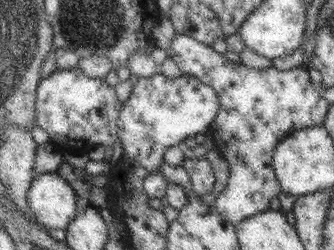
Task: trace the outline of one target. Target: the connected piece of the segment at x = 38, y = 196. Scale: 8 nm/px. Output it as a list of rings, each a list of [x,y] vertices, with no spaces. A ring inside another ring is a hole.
[[[56,170],[37,174],[27,199],[40,224],[66,230],[79,213],[77,196],[74,186]]]

